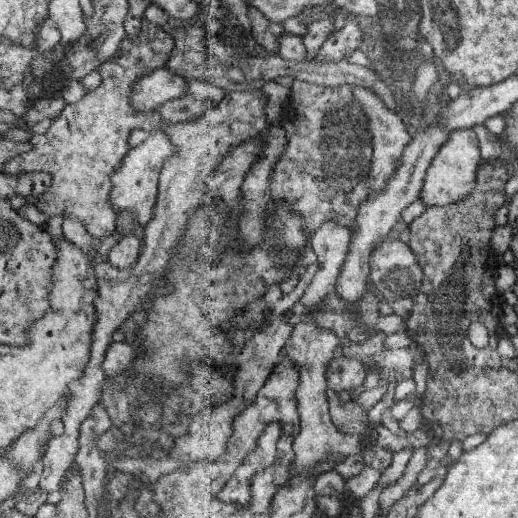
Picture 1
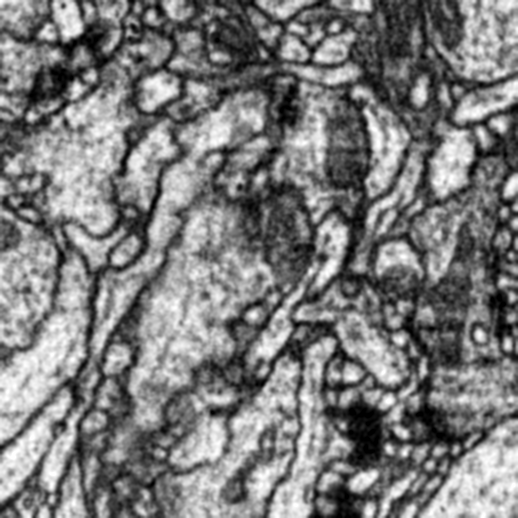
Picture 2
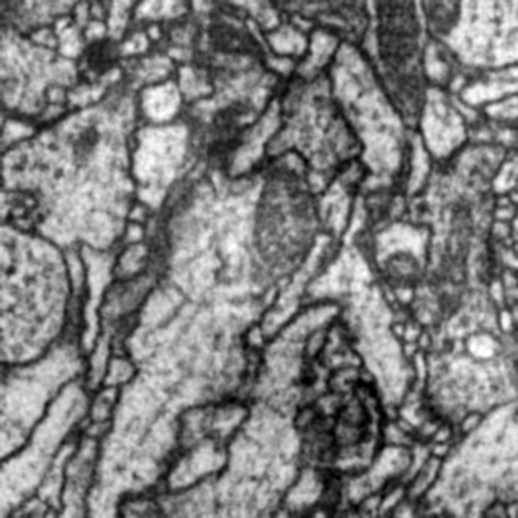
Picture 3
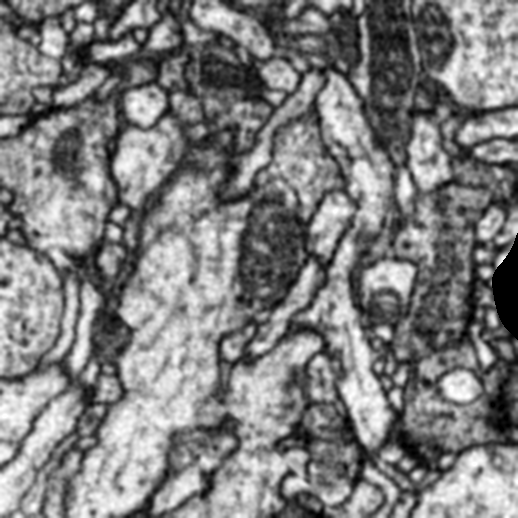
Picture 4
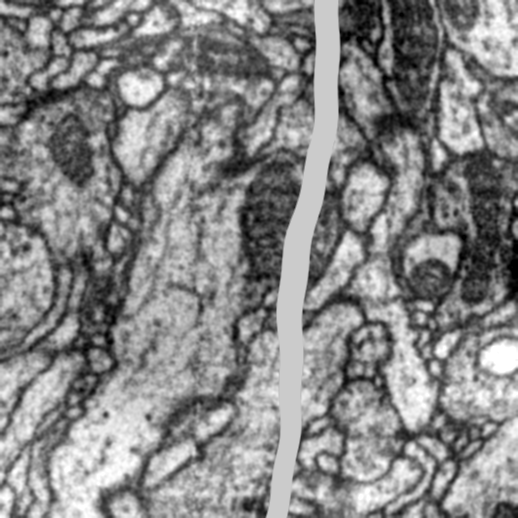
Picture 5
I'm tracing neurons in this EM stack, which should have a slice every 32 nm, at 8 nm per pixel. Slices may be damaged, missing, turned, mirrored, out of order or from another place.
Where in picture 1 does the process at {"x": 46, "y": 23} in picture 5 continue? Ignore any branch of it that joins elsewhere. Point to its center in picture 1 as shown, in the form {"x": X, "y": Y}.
{"x": 65, "y": 10}

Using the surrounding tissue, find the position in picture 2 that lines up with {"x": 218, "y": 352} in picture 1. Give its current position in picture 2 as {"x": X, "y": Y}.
{"x": 218, "y": 352}

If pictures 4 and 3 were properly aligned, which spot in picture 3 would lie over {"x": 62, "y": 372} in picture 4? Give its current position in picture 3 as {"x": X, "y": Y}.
{"x": 72, "y": 357}

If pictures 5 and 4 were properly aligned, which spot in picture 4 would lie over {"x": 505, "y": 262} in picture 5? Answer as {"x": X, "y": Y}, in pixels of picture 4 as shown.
{"x": 461, "y": 290}

